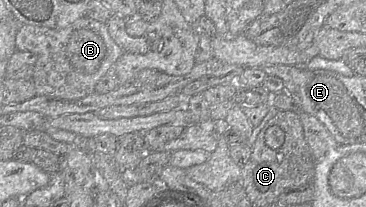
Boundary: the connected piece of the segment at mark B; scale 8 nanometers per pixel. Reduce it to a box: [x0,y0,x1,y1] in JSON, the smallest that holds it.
[16,17,124,100]

